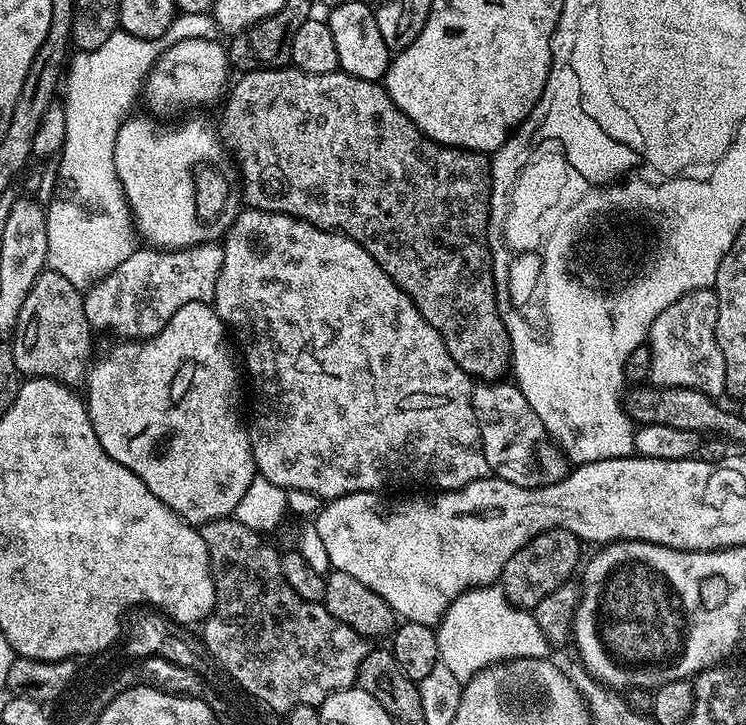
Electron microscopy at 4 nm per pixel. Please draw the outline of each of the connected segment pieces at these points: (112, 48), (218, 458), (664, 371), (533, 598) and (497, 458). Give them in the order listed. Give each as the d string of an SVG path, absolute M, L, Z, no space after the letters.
M180 12L170 22L170 26L166 26L166 34L162 34L162 38L138 38L134 34L118 30L112 39L98 46L98 50L90 50L87 53L77 51L71 57L66 68L66 83L62 88L62 107L66 122L65 142L58 153L56 189L52 191L52 199L46 204L47 267L51 271L62 274L62 278L71 280L77 286L84 286L98 280L101 274L110 272L113 266L126 262L129 254L137 251L138 232L131 224L132 209L124 196L124 186L115 166L118 130L120 125L129 119L131 112L128 111L131 110L136 96L138 98L142 83L156 65L156 59L166 49L183 40L210 40L217 32L216 21L208 12Z
M190 302L162 326L158 334L139 342L122 342L114 349L105 360L100 360L91 365L86 372L86 407L88 417L94 426L94 434L98 434L98 442L102 442L102 450L114 458L122 466L126 466L142 483L148 487L150 494L157 496L167 508L173 508L187 524L199 526L219 520L221 516L232 516L236 511L238 502L242 502L242 494L246 494L246 486L258 475L256 463L252 457L252 447L248 441L248 429L245 421L240 421L240 372L236 369L236 360L232 357L232 348L228 345L230 332L220 315L216 313L211 303Z
M698 288L666 306L654 318L646 341L652 350L651 383L661 388L696 388L711 398L725 395L726 362L716 341L719 301L712 288Z
M551 528L538 534L526 542L526 546L522 546L522 550L518 550L510 562L506 562L502 577L504 597L516 608L536 609L546 594L551 594L553 590L558 590L558 586L573 579L572 571L580 560L580 548L581 540L565 528Z
M480 382L472 389L472 409L480 427L482 450L486 454L488 471L493 477L514 482L514 486L527 488L545 488L547 484L557 484L570 471L570 461L562 451L560 444L549 436L542 418L534 414L530 402L522 394L522 390L512 382Z

